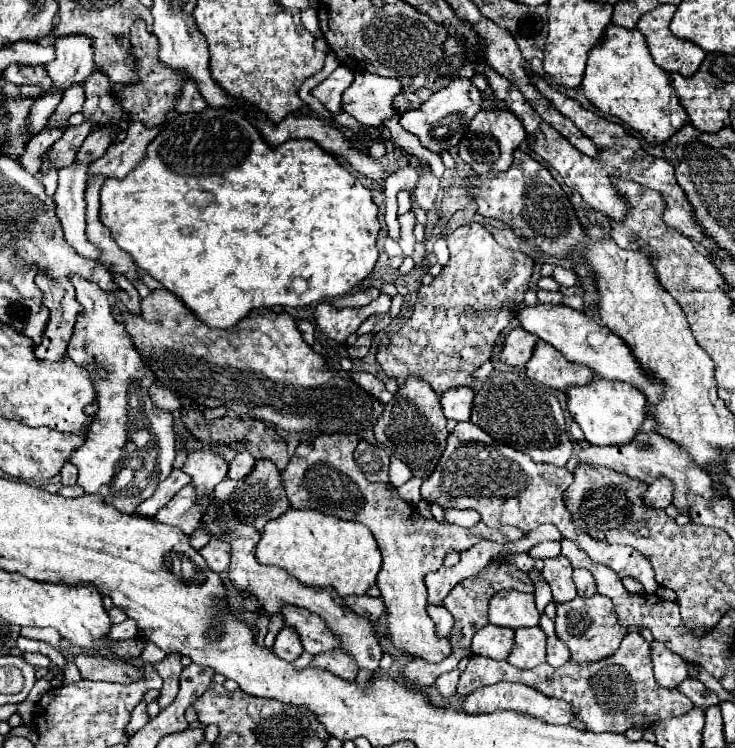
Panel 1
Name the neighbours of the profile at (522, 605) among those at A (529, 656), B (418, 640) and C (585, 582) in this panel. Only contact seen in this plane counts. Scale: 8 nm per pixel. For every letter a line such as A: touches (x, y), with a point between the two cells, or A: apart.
A: touches (526, 626)
B: apart
C: apart

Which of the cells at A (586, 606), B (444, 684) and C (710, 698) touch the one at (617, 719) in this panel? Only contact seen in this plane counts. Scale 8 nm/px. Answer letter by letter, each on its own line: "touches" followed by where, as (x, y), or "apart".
A: touches (602, 658)
B: touches (457, 682)
C: touches (686, 696)

